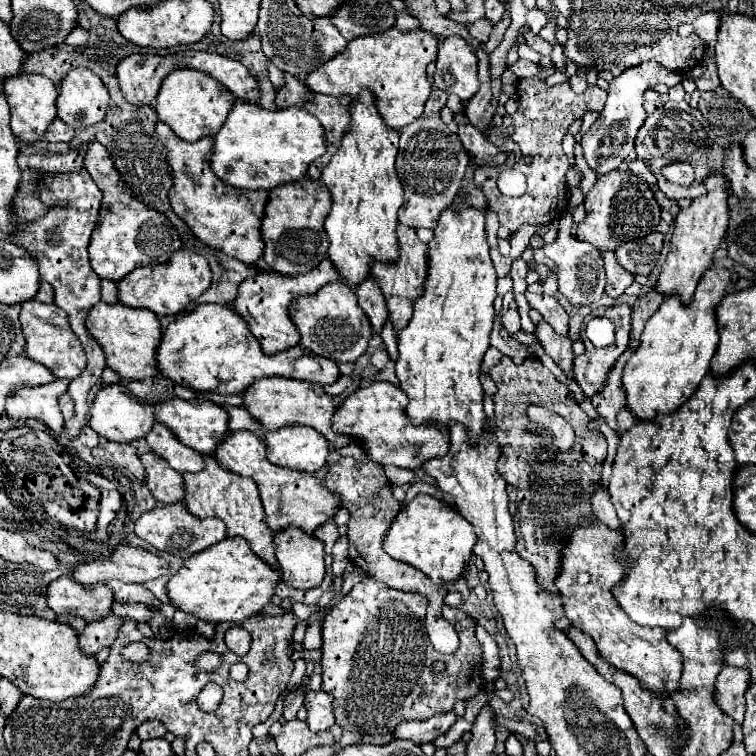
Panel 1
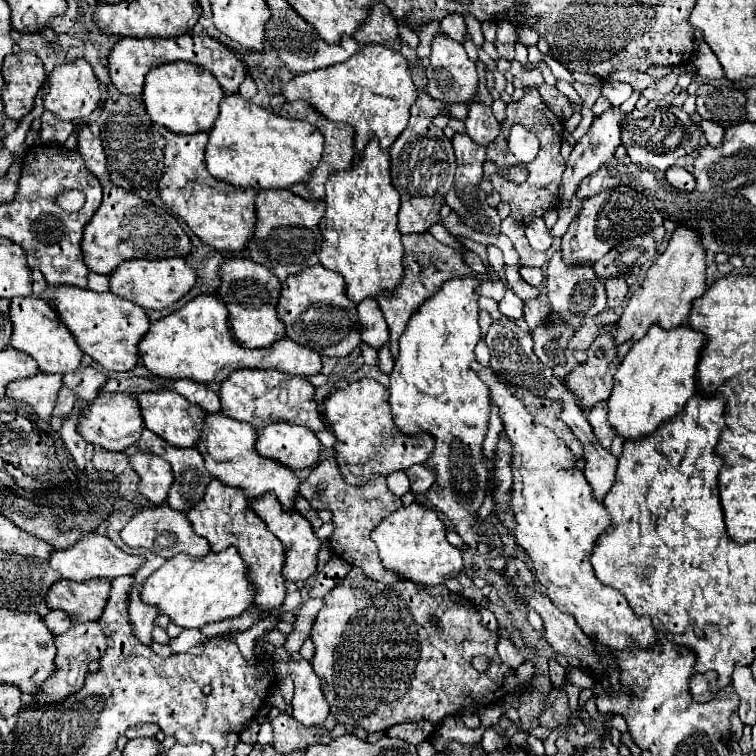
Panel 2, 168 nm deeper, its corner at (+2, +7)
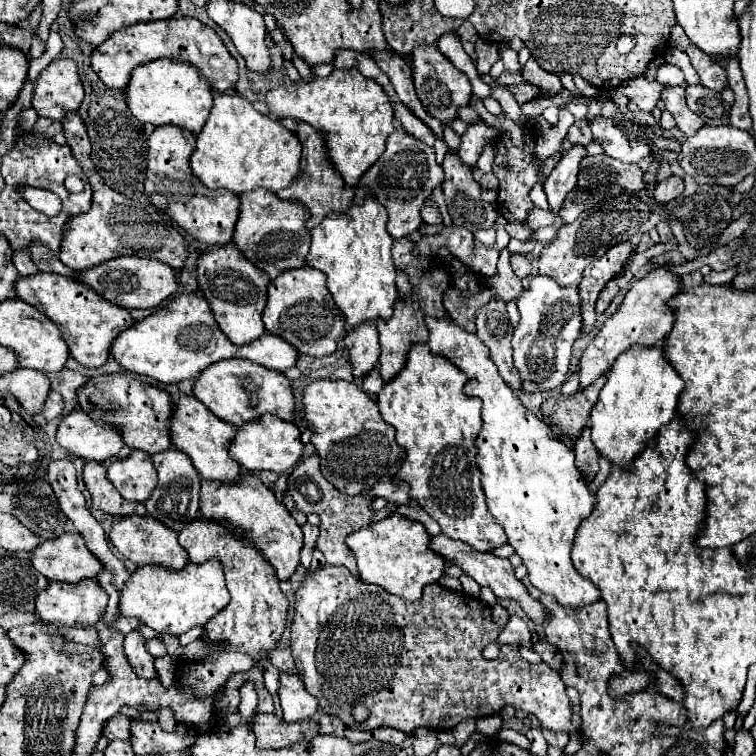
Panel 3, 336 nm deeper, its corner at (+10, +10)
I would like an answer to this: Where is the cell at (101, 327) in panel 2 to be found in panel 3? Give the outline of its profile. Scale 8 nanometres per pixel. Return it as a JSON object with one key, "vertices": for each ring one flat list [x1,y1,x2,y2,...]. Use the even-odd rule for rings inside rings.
{"vertices":[[39,272,33,278,21,278,15,284,17,296,27,304,41,310,49,320,57,324,63,334,63,340,69,346,71,356,83,366,103,366,109,360,109,350,113,340,127,328,135,324,127,308,113,306,105,298,97,298,95,290,89,290,83,282,71,280,61,274]]}

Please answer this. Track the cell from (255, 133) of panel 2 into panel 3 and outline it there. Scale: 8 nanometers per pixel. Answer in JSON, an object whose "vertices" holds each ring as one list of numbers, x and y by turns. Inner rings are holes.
{"vertices":[[215,94,211,114,197,136,191,154,193,174,211,190,225,188,235,194,267,188,277,192,291,186,301,172,301,140,275,118,257,112,243,96]]}

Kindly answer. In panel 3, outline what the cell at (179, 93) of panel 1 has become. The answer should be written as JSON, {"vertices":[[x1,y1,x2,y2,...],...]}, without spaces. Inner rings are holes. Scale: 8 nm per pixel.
{"vertices":[[159,58,145,62,137,66,137,70,133,70,127,84,127,106,131,114,143,124,173,124,193,134,199,134,213,106,213,90,205,76,195,70,195,66,169,58]]}

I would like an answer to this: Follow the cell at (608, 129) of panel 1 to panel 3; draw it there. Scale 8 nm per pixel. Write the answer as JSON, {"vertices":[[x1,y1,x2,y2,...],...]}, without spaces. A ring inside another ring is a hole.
{"vertices":[[575,144,567,150,567,154,559,160,559,164,553,168,551,176,545,180,543,188,549,200,549,206,553,212,557,212,567,196,577,184,577,174,579,174,579,164,585,158,587,150,581,144]]}

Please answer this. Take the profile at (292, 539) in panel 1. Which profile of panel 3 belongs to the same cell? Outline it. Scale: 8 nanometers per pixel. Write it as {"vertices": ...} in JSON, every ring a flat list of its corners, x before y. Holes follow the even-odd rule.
{"vertices":[[257,474,247,476,241,484,221,484,221,482,201,482,201,516,215,518,215,522,223,522,227,526,235,526,241,534,245,534,257,548,267,554,271,560,277,578,289,580,299,566,299,552,303,546,303,532,289,510,275,498,275,494,259,480]]}

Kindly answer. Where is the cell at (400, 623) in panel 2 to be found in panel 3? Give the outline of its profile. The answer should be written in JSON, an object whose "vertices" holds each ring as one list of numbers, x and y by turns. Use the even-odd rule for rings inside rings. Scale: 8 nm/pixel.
{"vertices":[[325,566,317,572,307,572,303,586,297,590,291,650,307,692,319,700,319,706,327,714,339,716,349,728,375,730,389,726,407,734,421,726,451,730,461,720,493,716,511,704,537,716,547,730,575,734,577,730,571,724,571,700,565,694,561,676,551,666,523,660,519,656,519,646,515,644,501,646,495,660,481,656,481,650,487,644,497,642,499,632,501,628,491,620,491,608,465,592,429,584,417,602,407,602,377,584,361,582,345,566],[357,704,363,704,369,710,365,722,355,722,353,718,353,706]]}

